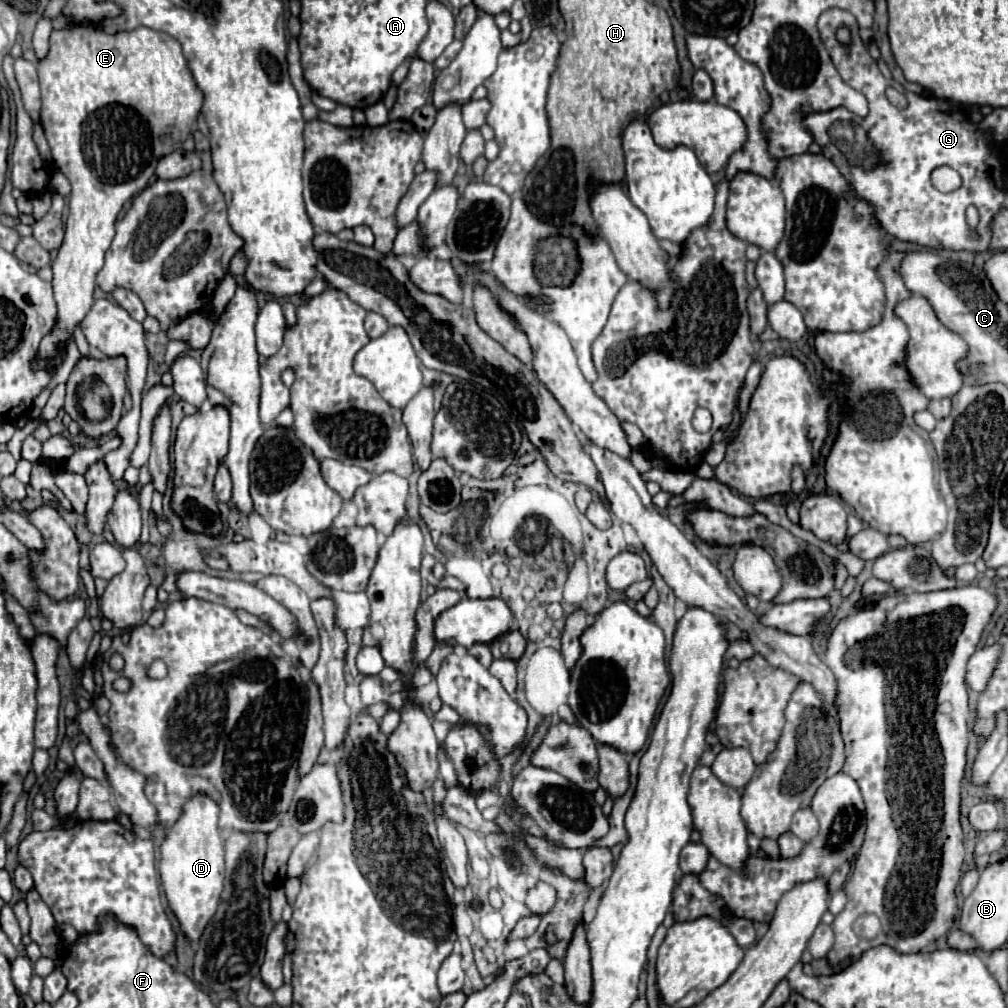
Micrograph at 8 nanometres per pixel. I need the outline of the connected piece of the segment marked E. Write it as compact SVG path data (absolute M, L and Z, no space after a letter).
M73 26L53 30L49 44L47 58L37 62L41 84L41 126L57 170L71 182L71 212L65 226L63 246L51 264L59 320L53 332L41 342L39 352L43 356L53 356L59 342L69 342L73 338L73 328L83 320L93 304L93 290L97 286L95 276L103 268L103 256L113 242L115 222L123 204L151 182L155 166L163 156L181 148L203 106L201 90L189 76L181 44L165 32L137 26L129 32L105 34L95 26Z

